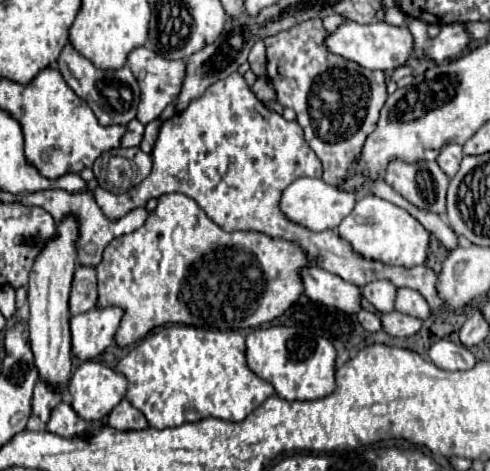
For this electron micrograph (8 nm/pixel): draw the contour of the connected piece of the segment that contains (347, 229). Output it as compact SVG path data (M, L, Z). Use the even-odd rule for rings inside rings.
M365 196L361 198L353 212L343 218L337 226L337 234L351 244L351 248L367 260L379 260L391 266L405 266L413 268L425 262L429 250L429 232L415 220L407 210L379 198L379 196Z

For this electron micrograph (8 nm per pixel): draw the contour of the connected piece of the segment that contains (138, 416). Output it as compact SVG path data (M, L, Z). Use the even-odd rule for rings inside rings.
M121 400L107 416L107 426L117 430L143 430L149 424L135 406L131 406L127 400Z

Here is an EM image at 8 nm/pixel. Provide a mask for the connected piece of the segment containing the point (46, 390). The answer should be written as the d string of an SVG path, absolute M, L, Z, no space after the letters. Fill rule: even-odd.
M37 382L35 390L33 390L33 400L31 400L31 408L33 408L33 416L41 418L41 422L45 424L51 416L51 410L63 400L63 396L59 392L55 392L53 388L45 386L45 382Z

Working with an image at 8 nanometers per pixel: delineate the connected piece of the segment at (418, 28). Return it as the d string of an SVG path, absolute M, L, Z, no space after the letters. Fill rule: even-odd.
M413 18L409 24L409 30L415 38L415 50L413 58L431 58L435 62L443 62L447 58L459 56L471 42L471 34L465 28L465 24L445 24L441 26L441 34L437 38L427 36L427 24L419 18Z

